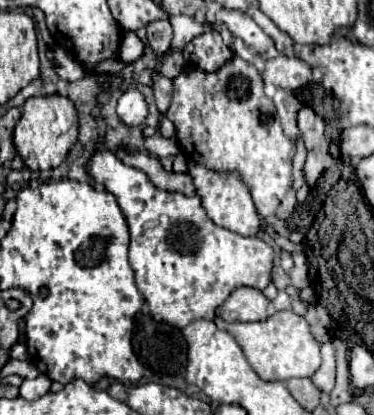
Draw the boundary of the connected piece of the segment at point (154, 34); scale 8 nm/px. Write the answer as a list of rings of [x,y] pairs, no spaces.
[[[168,19],[154,21],[146,29],[148,29],[148,47],[158,55],[166,53],[170,49],[170,41],[172,41],[172,25],[170,25],[170,21]]]

